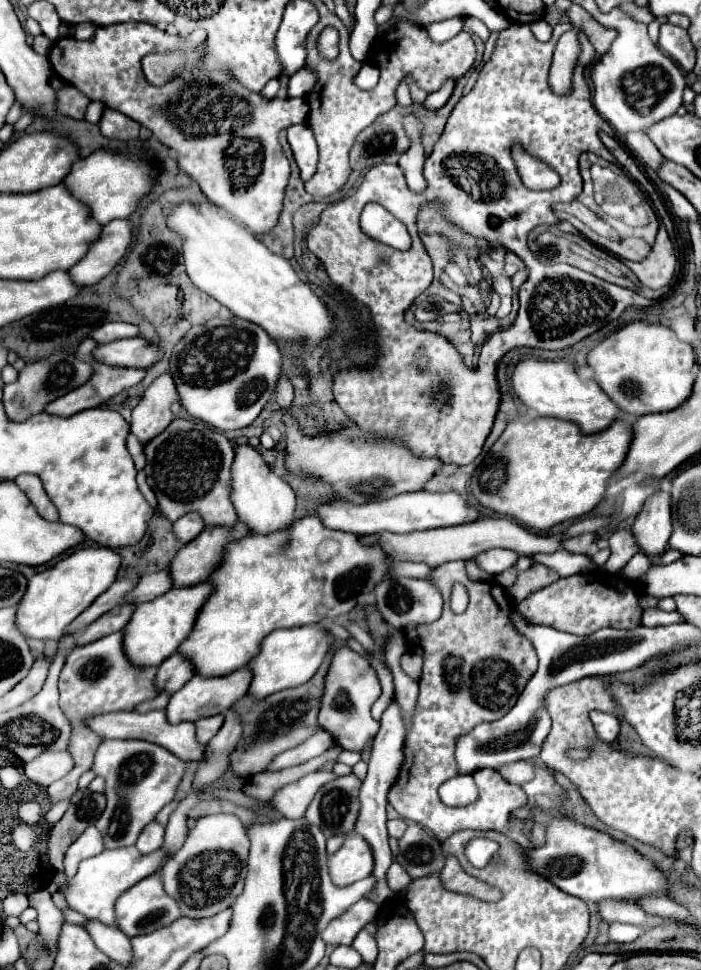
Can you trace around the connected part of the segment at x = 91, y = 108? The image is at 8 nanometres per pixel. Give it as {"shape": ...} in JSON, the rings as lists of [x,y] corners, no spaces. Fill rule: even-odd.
{"shape":[[[92,101],[90,105],[88,105],[88,111],[86,111],[86,121],[90,121],[90,123],[98,123],[98,119],[102,117],[102,113],[104,113],[104,103],[100,103],[100,101]]]}

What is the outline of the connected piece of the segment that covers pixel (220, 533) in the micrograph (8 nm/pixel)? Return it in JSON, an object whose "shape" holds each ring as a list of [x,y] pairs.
{"shape":[[[242,521],[236,523],[236,529],[204,529],[194,541],[186,543],[172,559],[172,565],[168,565],[172,585],[190,587],[206,581],[208,575],[220,563],[220,555],[226,541],[240,539],[244,535],[250,535],[250,531]]]}

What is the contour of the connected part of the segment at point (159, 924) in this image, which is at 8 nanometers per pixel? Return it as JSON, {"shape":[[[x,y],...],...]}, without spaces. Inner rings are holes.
{"shape":[[[150,875],[150,877],[142,879],[142,881],[138,881],[136,885],[132,885],[130,889],[126,889],[116,899],[114,909],[116,909],[116,927],[128,937],[152,933],[156,929],[162,929],[162,927],[170,925],[174,919],[180,917],[180,909],[178,909],[176,901],[164,891],[160,875]]]}

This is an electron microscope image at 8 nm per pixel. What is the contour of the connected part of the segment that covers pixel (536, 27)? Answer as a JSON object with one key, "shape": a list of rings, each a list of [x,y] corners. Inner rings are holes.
{"shape":[[[544,19],[532,21],[532,23],[530,23],[530,29],[532,29],[532,33],[534,33],[534,37],[536,37],[538,41],[548,41],[548,39],[552,37],[552,27],[550,27]]]}

